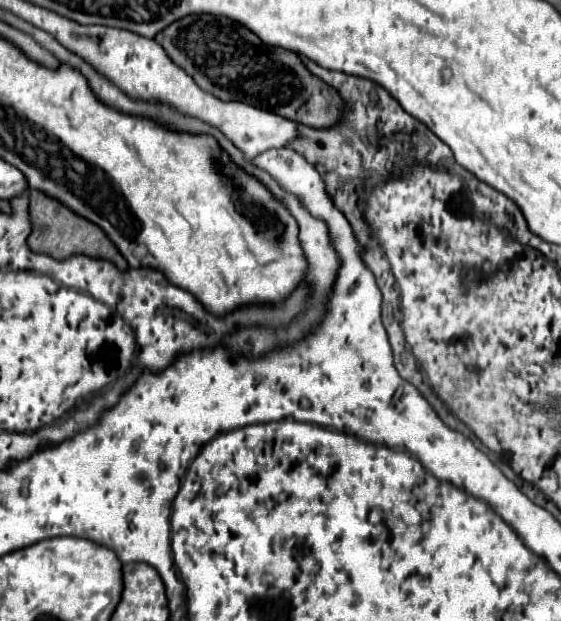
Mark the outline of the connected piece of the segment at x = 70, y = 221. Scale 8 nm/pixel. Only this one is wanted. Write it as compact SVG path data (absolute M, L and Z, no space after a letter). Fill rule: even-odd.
M30 190L30 216L32 216L32 226L34 226L32 234L28 236L30 250L52 256L56 260L66 260L74 254L84 254L84 256L92 256L98 260L108 260L118 270L124 270L124 272L128 270L128 262L122 258L118 248L110 242L110 238L96 224L80 218L78 214L74 214L72 210L68 210L66 206L48 198L46 194L38 190ZM96 240L98 240L98 246L96 246Z

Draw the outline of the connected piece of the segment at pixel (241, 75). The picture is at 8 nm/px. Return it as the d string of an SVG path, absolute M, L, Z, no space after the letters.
M212 14L184 16L160 30L154 40L202 90L224 102L238 100L314 128L332 128L342 122L344 100L338 90L314 76L296 52L264 44L254 32L230 18Z

